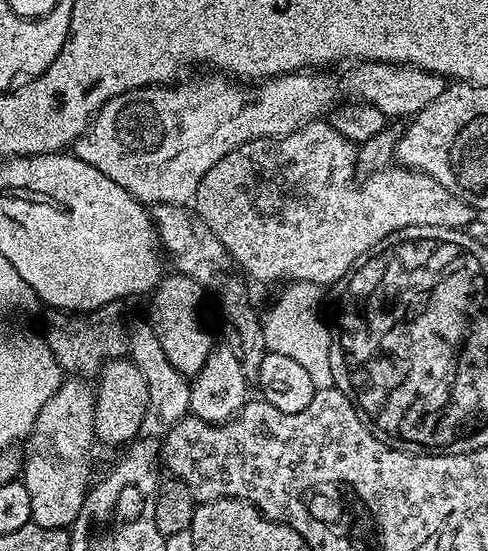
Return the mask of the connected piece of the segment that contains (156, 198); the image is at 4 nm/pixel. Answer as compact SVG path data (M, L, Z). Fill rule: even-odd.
M363 61L355 66L358 67L347 76L346 82L338 78L326 79L322 72L299 72L268 78L254 85L239 84L226 76L214 76L218 78L194 78L191 82L138 86L108 100L98 109L85 132L73 142L72 153L75 158L84 160L84 164L92 164L96 172L104 172L108 180L116 180L120 188L143 204L186 204L193 199L200 180L204 180L204 172L208 172L216 160L224 160L228 152L253 138L283 138L285 134L301 130L303 126L321 119L339 101L337 98L341 94L351 94L351 99L375 106L387 119L400 120L398 118L404 114L413 116L420 113L448 85L443 75L409 64Z

